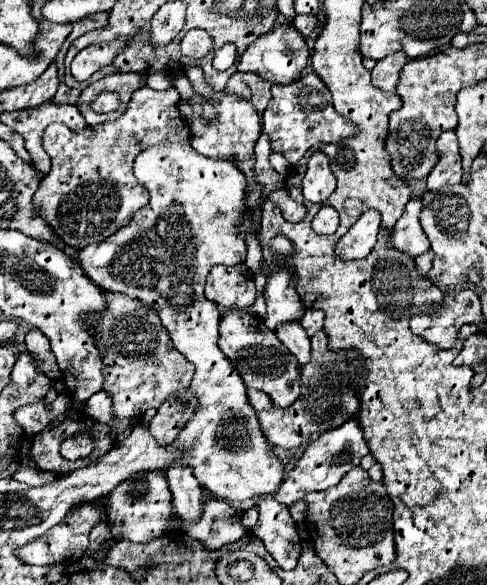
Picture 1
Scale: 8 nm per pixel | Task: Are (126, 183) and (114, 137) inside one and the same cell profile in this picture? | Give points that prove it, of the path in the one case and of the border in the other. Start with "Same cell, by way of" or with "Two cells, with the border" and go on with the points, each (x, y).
Same cell, by way of (103, 159)

